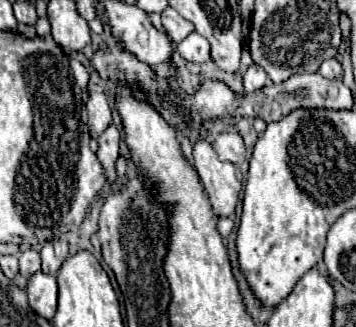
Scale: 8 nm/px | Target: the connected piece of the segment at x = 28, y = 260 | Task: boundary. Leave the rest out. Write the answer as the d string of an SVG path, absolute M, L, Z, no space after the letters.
M27 248L19 254L19 272L21 276L25 278L31 278L35 272L41 270L41 258L39 258L39 252Z

